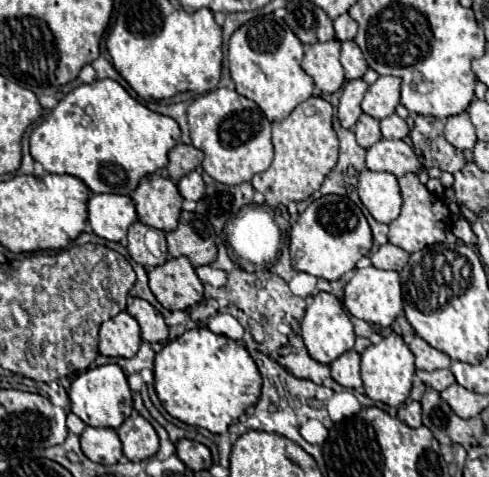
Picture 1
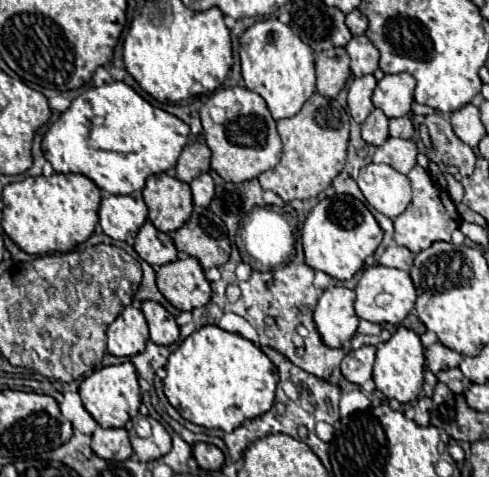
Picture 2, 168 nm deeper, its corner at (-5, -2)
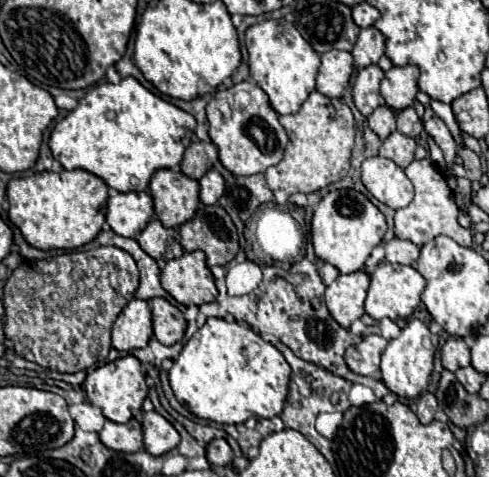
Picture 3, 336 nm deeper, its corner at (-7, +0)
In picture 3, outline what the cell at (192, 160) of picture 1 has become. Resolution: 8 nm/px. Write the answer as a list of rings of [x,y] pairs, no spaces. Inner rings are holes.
[[[193,141],[183,155],[181,171],[191,179],[201,179],[217,161],[217,147],[213,143]]]

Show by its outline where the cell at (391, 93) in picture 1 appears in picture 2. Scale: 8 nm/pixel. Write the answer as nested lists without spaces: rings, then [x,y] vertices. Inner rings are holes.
[[[409,73],[385,75],[373,93],[373,105],[381,109],[389,119],[403,117],[411,111],[415,81]]]

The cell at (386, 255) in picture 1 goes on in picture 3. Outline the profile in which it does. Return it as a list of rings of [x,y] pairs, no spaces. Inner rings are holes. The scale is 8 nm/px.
[[[395,237],[389,243],[385,243],[385,253],[387,253],[387,261],[391,263],[415,267],[417,257],[419,257],[419,247],[413,245],[411,241],[403,241]]]

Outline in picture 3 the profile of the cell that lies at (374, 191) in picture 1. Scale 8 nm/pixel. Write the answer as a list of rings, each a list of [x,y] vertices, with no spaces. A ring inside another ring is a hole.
[[[385,157],[365,159],[361,165],[361,181],[377,201],[391,209],[407,207],[415,193],[405,171]]]

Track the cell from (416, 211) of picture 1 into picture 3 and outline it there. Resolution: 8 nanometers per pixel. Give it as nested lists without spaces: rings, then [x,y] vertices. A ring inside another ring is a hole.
[[[429,157],[421,159],[421,161],[413,161],[405,169],[405,173],[407,173],[407,177],[411,179],[411,183],[415,187],[415,197],[413,197],[413,201],[407,207],[395,211],[395,237],[407,239],[407,241],[415,243],[417,247],[423,247],[425,243],[433,241],[437,235],[447,235],[453,241],[457,241],[459,245],[471,247],[473,233],[471,233],[471,229],[463,229],[457,223],[459,209],[457,209],[455,201],[453,201],[453,191],[449,189],[443,173],[439,173],[433,167]]]

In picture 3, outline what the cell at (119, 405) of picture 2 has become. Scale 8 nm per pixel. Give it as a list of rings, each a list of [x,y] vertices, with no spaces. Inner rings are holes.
[[[133,355],[115,359],[111,363],[105,363],[105,365],[97,367],[97,369],[93,369],[91,373],[87,373],[85,391],[87,391],[89,403],[99,407],[101,413],[109,421],[127,423],[127,421],[131,421],[133,417],[139,415],[141,405],[143,405],[143,401],[147,397],[147,385],[145,385],[145,375],[141,371],[141,363]]]

